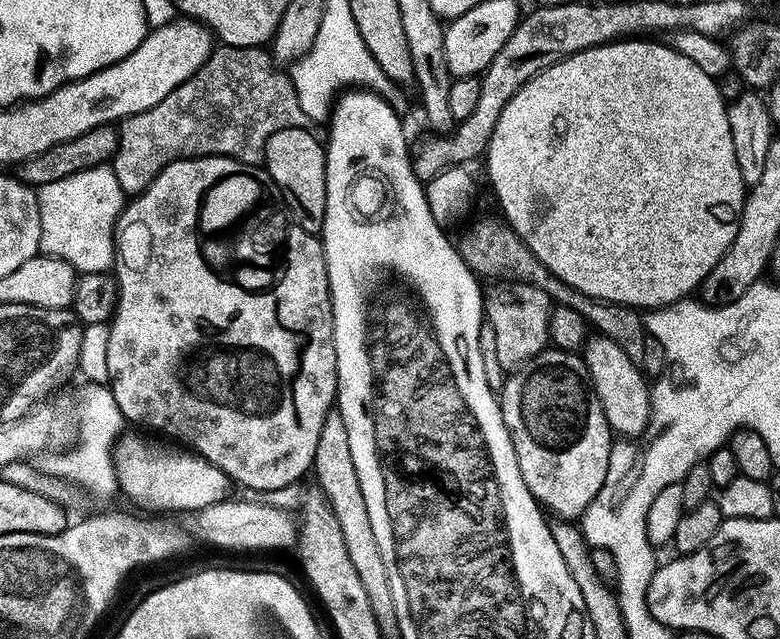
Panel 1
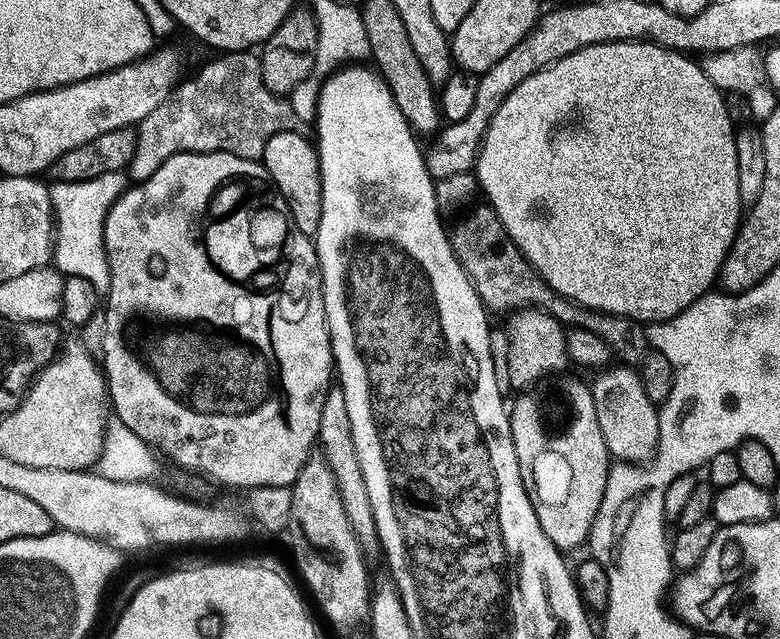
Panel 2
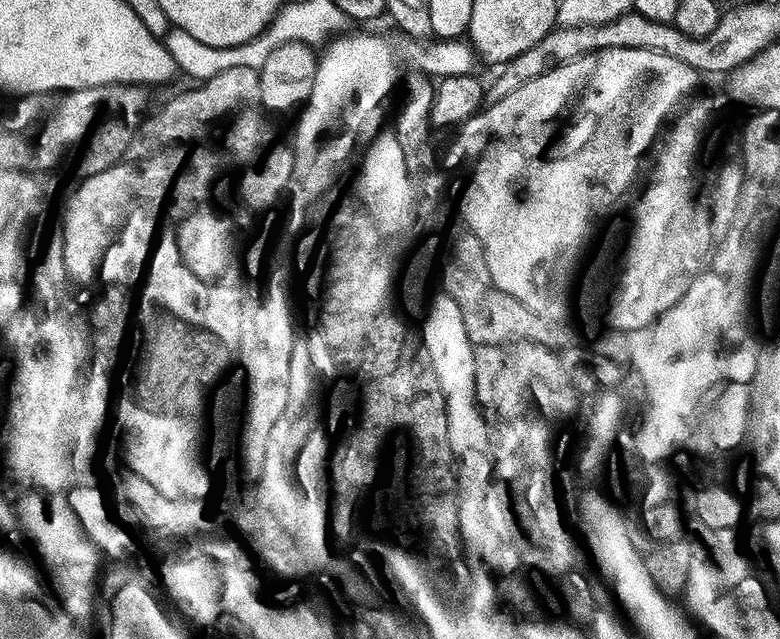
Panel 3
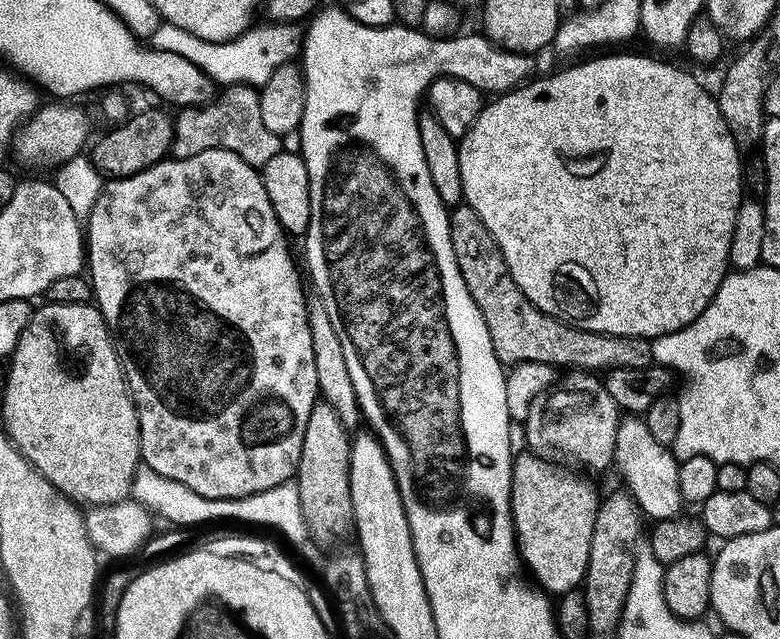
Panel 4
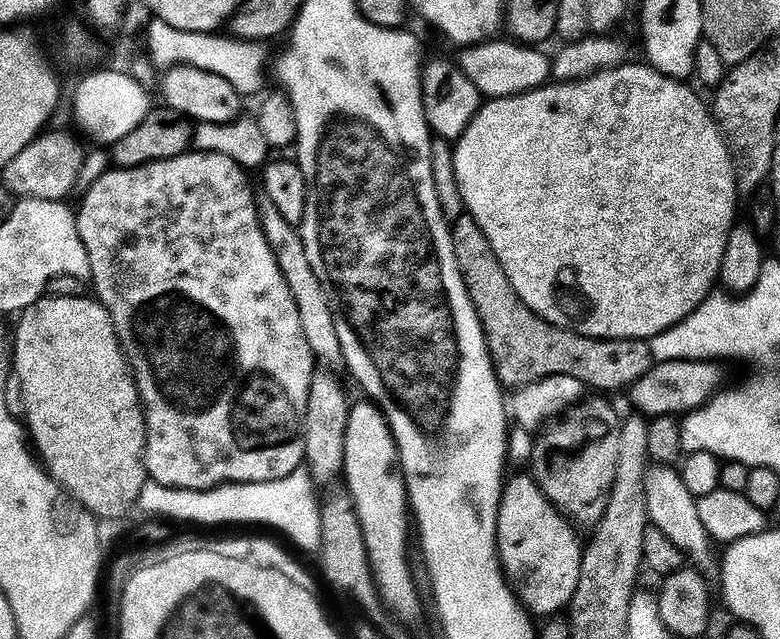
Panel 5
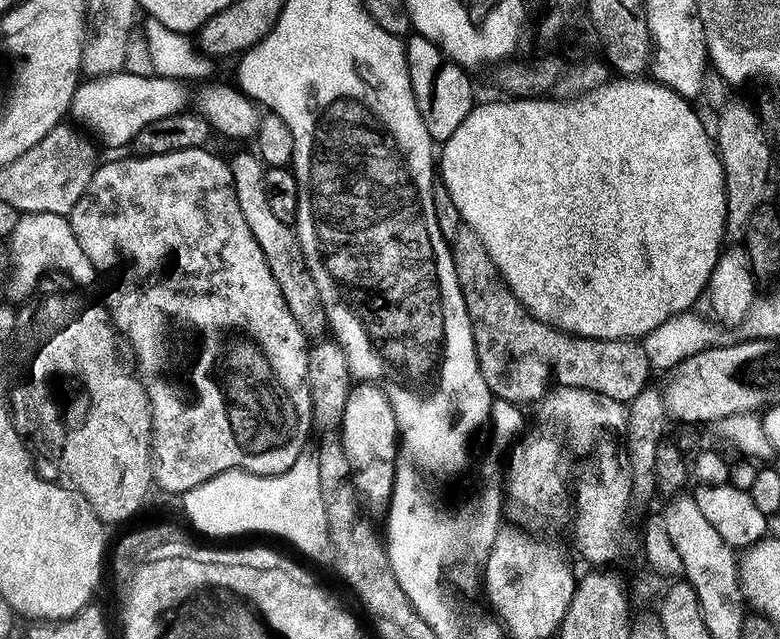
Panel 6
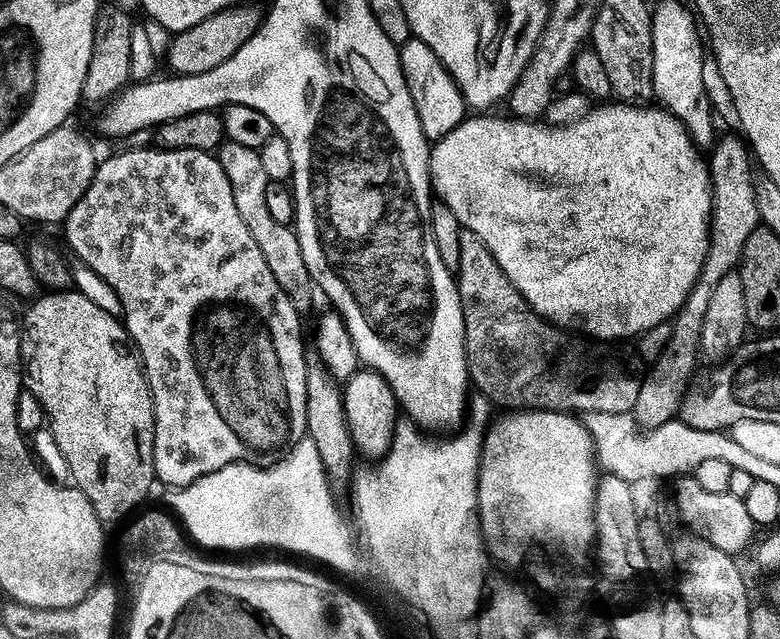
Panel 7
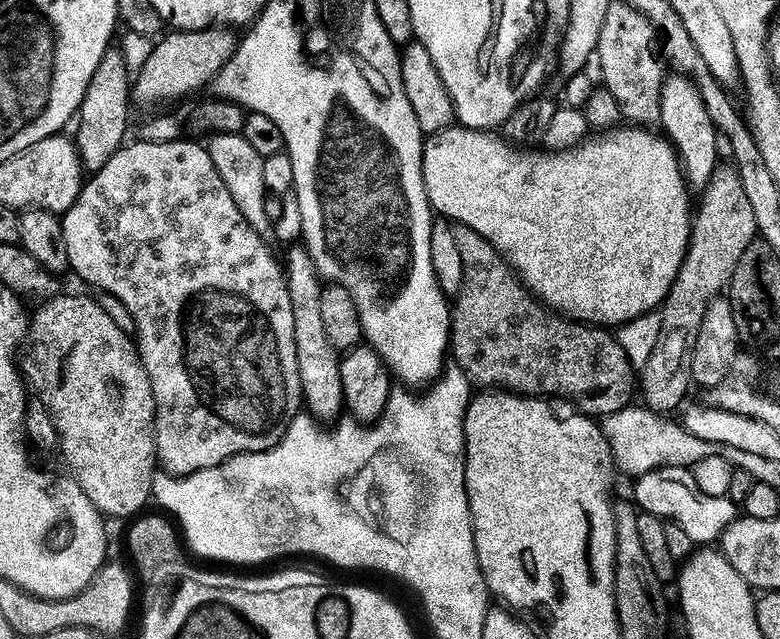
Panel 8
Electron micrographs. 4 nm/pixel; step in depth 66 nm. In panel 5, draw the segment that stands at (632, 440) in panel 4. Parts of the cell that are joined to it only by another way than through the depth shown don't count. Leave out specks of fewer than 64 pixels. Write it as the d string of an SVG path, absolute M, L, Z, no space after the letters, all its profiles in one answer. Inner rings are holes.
M653 463L644 473L644 493L646 494L646 510L651 527L662 530L664 534L688 556L693 565L704 566L711 558L712 552L708 549L710 537L706 526L702 524L697 497L686 490L686 482L682 482L679 471L675 467Z

